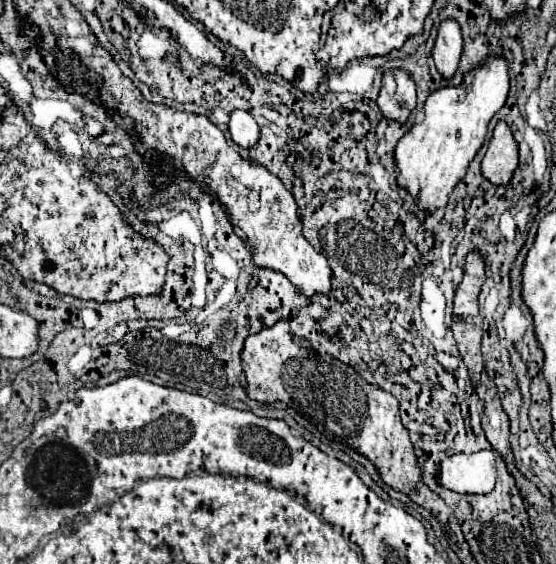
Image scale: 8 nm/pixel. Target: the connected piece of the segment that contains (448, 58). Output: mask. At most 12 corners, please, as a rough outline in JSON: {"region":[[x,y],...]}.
{"region":[[456,19],[438,27],[432,57],[442,77],[450,79],[462,55]]}

